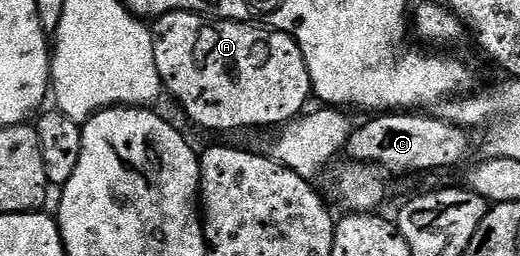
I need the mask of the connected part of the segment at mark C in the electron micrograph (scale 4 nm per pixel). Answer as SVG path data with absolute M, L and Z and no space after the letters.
M378 113L367 119L346 143L349 158L356 163L369 163L387 172L442 171L462 162L470 151L471 132L437 119L433 113Z

